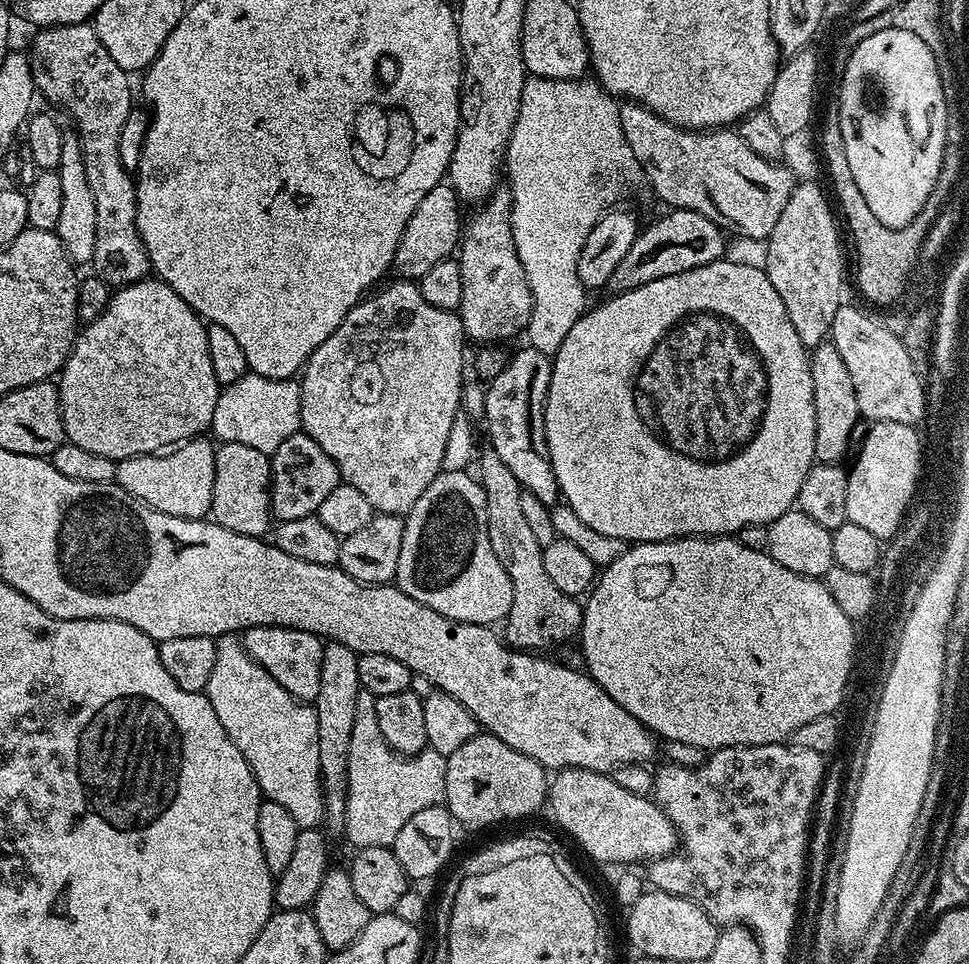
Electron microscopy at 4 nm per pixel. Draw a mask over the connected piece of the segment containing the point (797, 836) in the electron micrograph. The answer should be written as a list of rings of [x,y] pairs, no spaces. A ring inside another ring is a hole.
[[[785,742],[718,748],[709,756],[712,757],[701,768],[668,764],[658,769],[652,780],[651,799],[676,827],[679,847],[671,856],[647,865],[647,883],[655,891],[693,900],[717,926],[749,928],[756,924],[752,920],[756,904],[792,904],[800,912],[802,885],[798,876],[806,876],[810,825],[826,773],[825,753],[802,750]]]

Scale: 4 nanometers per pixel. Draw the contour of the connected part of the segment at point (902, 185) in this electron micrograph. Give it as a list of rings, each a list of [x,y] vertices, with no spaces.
[[[887,28],[878,30],[878,34],[870,34],[870,38],[862,38],[858,46],[854,46],[852,51],[847,53],[844,64],[844,77],[840,80],[840,117],[838,123],[844,143],[842,149],[846,152],[847,171],[854,174],[854,182],[858,182],[858,190],[862,190],[862,198],[866,198],[866,206],[870,206],[874,218],[891,228],[905,228],[912,219],[919,214],[926,206],[927,199],[938,182],[939,172],[942,170],[944,147],[947,142],[947,102],[944,97],[943,84],[940,81],[940,71],[936,65],[934,54],[918,34],[910,34],[910,30],[898,30],[897,28]]]

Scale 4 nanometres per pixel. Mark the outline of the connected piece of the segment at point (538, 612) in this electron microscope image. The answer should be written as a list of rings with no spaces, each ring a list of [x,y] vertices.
[[[485,452],[479,457],[481,460],[476,474],[487,496],[487,534],[491,550],[510,578],[512,590],[511,608],[504,619],[506,630],[502,632],[503,639],[514,650],[531,652],[544,650],[540,648],[570,637],[573,639],[580,631],[583,607],[575,597],[562,594],[554,582],[550,582],[546,573],[543,545],[531,533],[522,513],[523,489],[496,452]]]

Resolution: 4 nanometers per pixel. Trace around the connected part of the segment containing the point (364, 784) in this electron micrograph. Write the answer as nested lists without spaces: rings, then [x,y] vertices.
[[[361,690],[358,710],[354,713],[354,730],[350,733],[348,797],[342,835],[356,850],[370,846],[391,848],[394,838],[398,838],[398,830],[402,830],[418,810],[426,810],[426,806],[441,803],[444,798],[444,760],[397,756],[386,738],[382,738],[382,730],[378,730],[375,705],[376,697]]]

